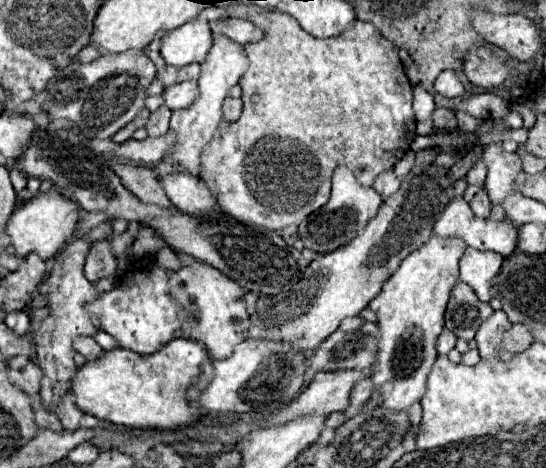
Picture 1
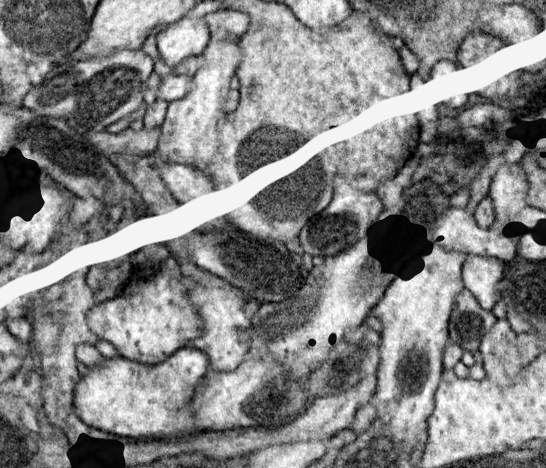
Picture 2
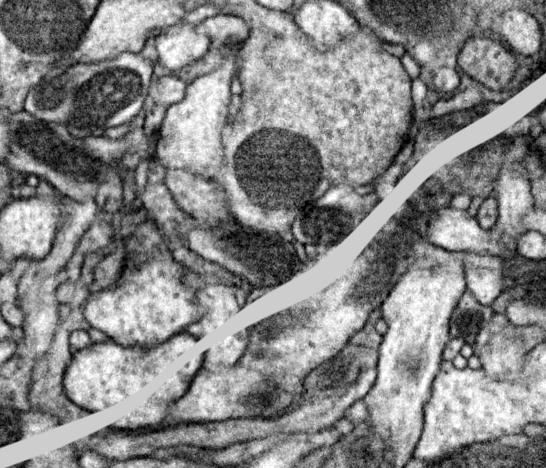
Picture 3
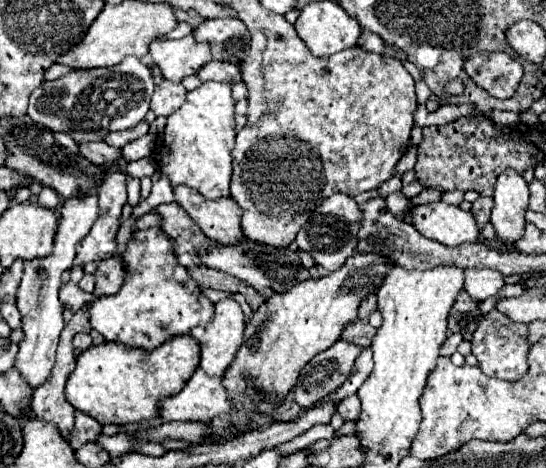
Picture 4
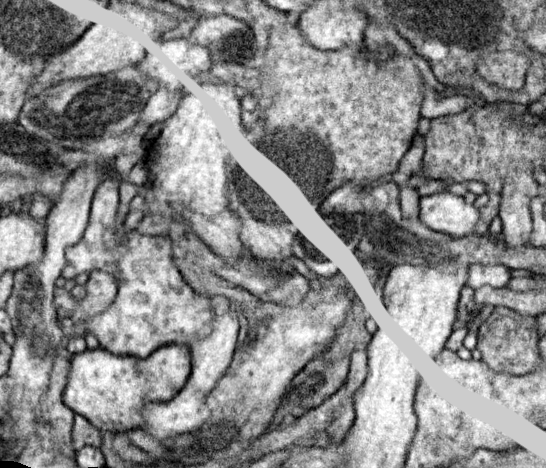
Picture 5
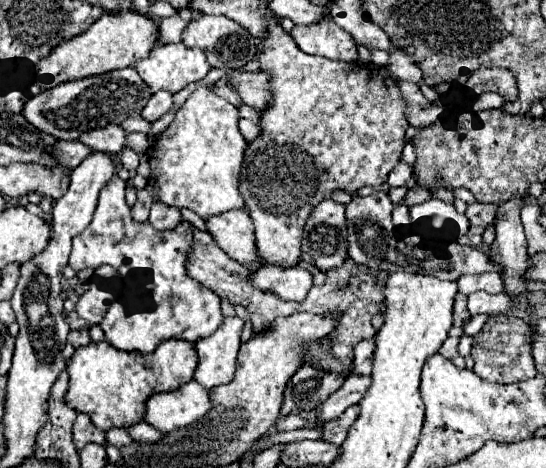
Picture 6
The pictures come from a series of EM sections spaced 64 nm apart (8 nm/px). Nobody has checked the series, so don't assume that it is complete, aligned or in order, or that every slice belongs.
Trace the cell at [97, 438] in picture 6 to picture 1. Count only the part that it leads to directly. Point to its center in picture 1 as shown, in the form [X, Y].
[66, 408]

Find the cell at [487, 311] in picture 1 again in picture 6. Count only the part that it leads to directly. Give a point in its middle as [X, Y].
[462, 316]

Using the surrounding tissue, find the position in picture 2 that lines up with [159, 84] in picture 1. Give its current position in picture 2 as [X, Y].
[156, 77]

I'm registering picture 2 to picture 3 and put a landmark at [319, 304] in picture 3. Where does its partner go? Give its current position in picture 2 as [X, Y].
[315, 301]

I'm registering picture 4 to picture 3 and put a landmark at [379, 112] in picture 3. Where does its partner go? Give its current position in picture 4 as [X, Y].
[381, 116]

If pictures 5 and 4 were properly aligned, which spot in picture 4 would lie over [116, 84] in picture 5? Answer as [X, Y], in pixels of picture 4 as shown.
[121, 78]

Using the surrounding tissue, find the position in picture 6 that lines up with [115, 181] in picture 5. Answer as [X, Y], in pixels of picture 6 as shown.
[122, 173]

